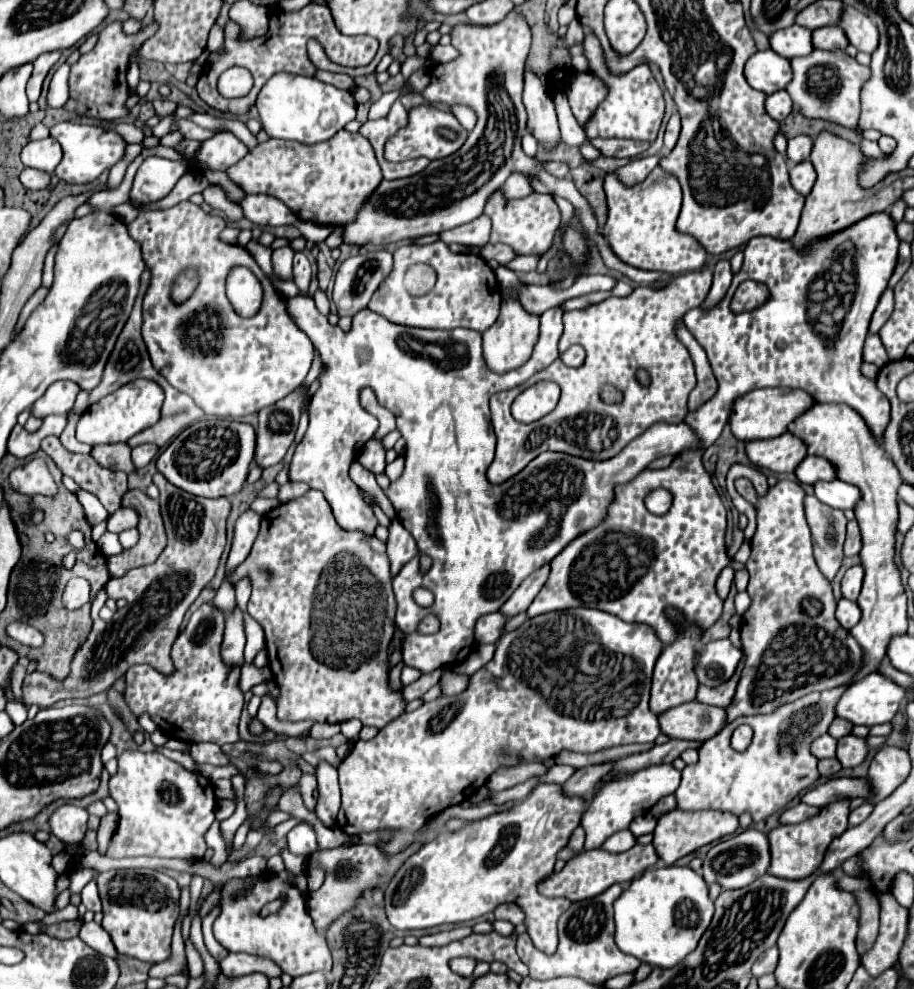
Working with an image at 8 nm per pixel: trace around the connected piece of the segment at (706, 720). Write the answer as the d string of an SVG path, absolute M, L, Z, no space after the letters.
M690 702L670 708L658 716L660 730L668 738L680 740L708 740L722 730L726 712L716 706Z

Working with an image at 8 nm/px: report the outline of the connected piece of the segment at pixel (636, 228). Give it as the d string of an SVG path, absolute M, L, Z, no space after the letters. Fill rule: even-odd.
M658 166L646 176L644 182L626 186L616 174L607 173L604 178L604 192L608 202L608 220L602 236L624 264L640 270L658 270L666 274L694 272L704 266L706 250L692 236L680 234L676 230L682 190L674 174Z

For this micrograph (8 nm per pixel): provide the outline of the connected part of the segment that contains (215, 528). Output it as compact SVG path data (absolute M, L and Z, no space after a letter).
M156 478L156 484L160 488L160 508L168 536L164 552L154 564L134 568L122 578L112 578L106 584L108 596L126 598L126 606L114 614L106 628L92 628L86 642L76 650L66 680L50 678L50 674L38 670L26 674L22 688L22 702L26 706L36 704L48 708L66 698L88 698L100 694L134 664L150 664L164 674L172 672L170 648L178 636L186 610L218 568L226 546L226 518L232 506L228 498L210 500L192 496L166 482L166 478Z

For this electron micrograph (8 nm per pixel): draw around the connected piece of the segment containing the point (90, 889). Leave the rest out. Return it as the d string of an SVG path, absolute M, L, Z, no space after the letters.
M88 882L82 890L82 904L92 910L92 912L100 912L102 906L100 906L100 896L98 896L98 888L96 888L96 882Z

